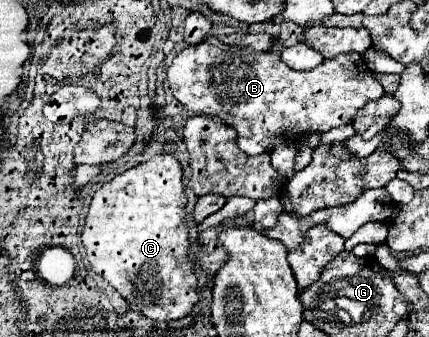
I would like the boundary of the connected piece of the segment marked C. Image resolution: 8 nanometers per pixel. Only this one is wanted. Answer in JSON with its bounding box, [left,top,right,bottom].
[81,155,199,321]

